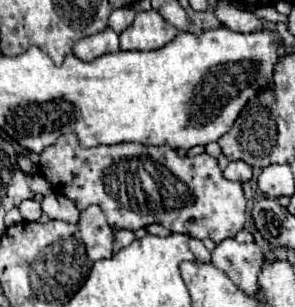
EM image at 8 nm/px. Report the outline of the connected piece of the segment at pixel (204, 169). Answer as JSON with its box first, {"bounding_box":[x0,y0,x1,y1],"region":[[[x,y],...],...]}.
{"bounding_box":[40,134,246,244],"region":[[[74,134],[60,136],[58,142],[40,154],[40,172],[52,184],[54,192],[70,198],[78,210],[98,204],[112,228],[138,230],[150,224],[162,224],[172,232],[190,234],[198,240],[210,238],[220,244],[226,238],[234,238],[246,222],[246,198],[240,182],[230,182],[222,176],[216,158],[200,154],[194,158],[182,158],[168,146],[144,146],[144,144],[116,144],[82,148]]]}

